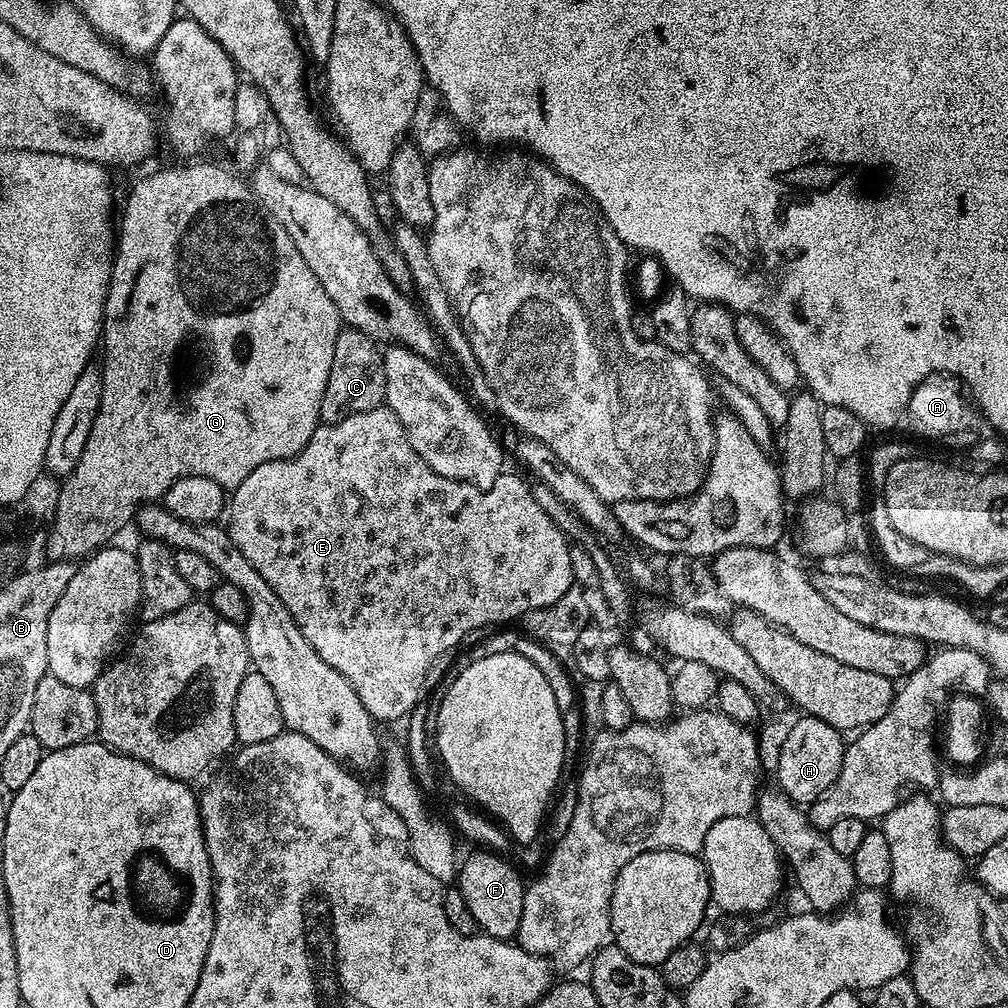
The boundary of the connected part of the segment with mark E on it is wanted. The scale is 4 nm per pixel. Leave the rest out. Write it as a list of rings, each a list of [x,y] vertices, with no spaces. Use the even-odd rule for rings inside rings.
[[[381,406],[362,414],[350,414],[350,418],[342,418],[342,422],[337,424],[320,424],[310,442],[306,442],[304,449],[292,459],[271,460],[258,466],[258,470],[253,470],[246,477],[246,482],[231,489],[230,503],[226,508],[226,527],[234,538],[234,546],[246,554],[246,562],[250,562],[250,566],[254,566],[254,570],[270,582],[270,590],[282,598],[282,606],[290,610],[290,618],[298,622],[298,630],[302,630],[306,642],[318,650],[318,658],[322,658],[326,666],[334,666],[334,670],[338,670],[338,674],[354,686],[354,694],[358,694],[372,718],[376,722],[400,720],[421,703],[424,675],[443,652],[450,651],[459,640],[466,639],[471,632],[487,624],[504,626],[507,620],[519,621],[530,610],[558,602],[558,598],[574,586],[569,539],[541,509],[537,494],[528,489],[529,481],[523,475],[508,475],[502,474],[494,486],[483,489],[438,474],[420,457],[418,450],[410,446],[410,438],[402,422],[398,422],[398,414],[387,406]]]

